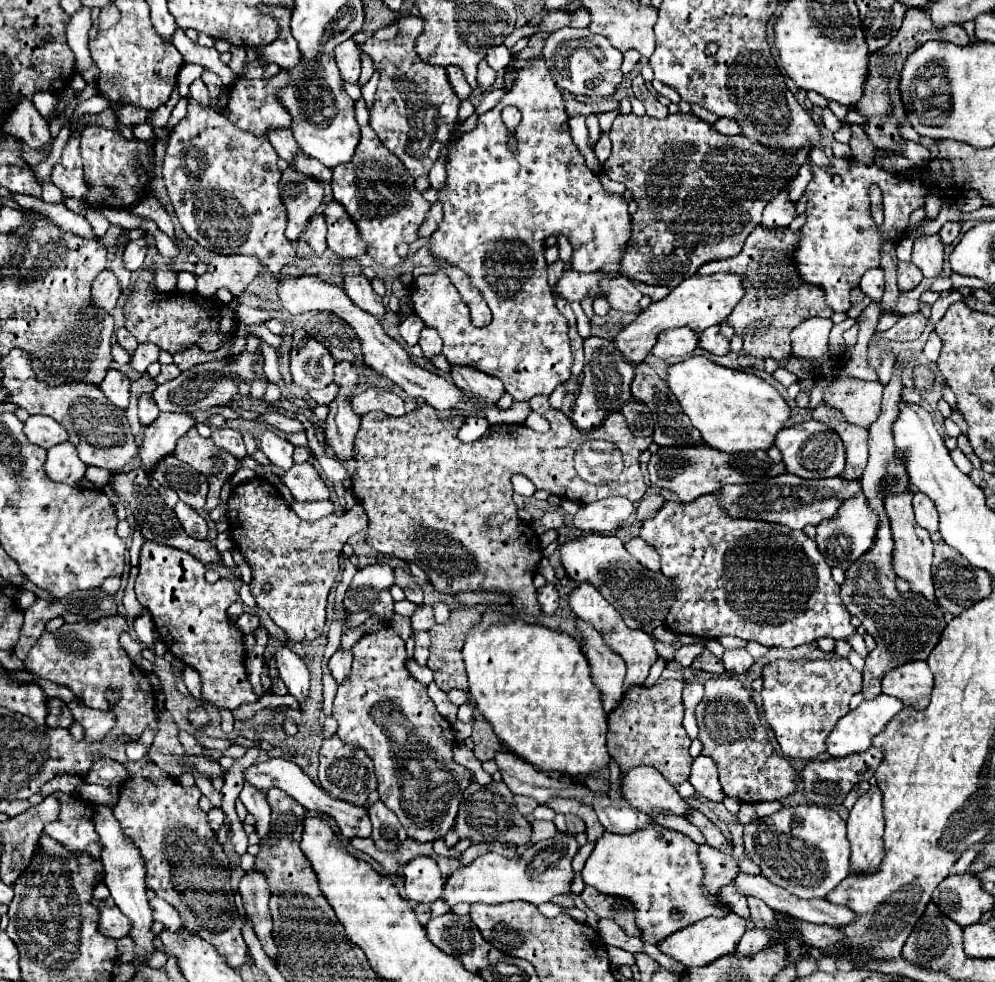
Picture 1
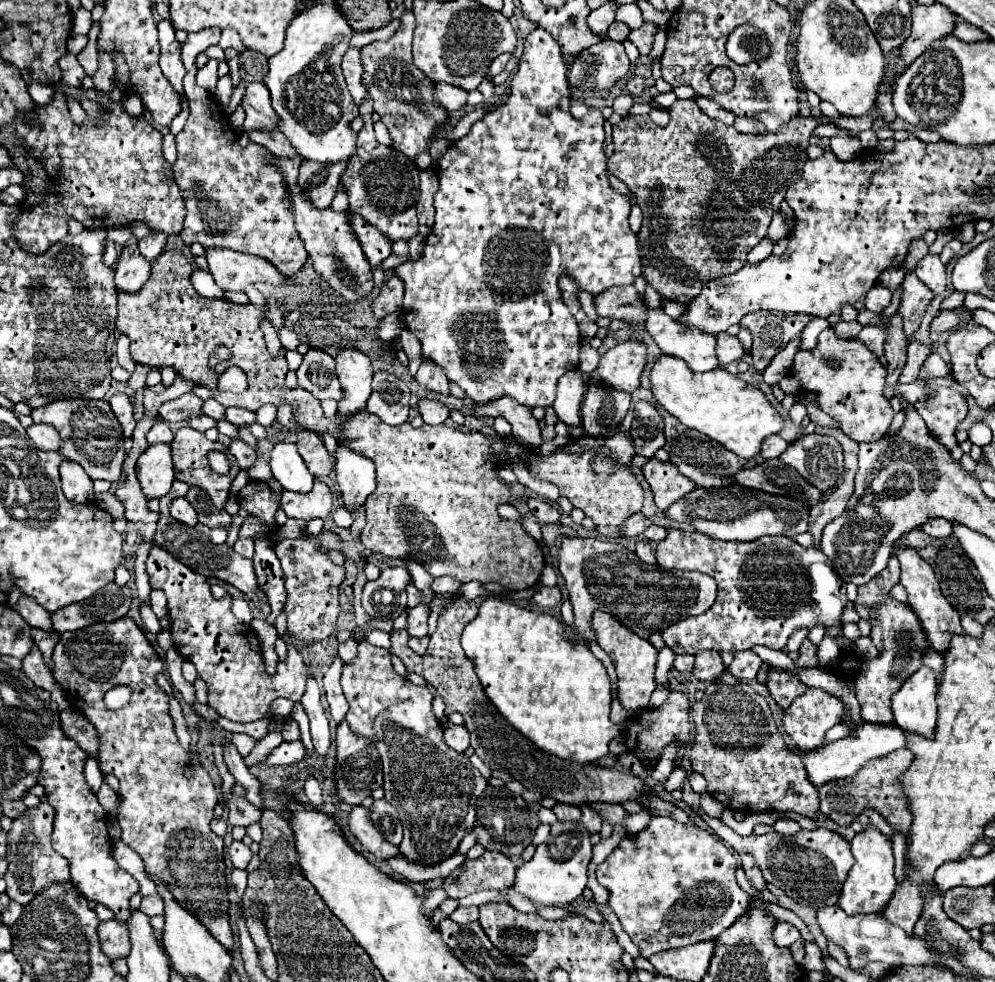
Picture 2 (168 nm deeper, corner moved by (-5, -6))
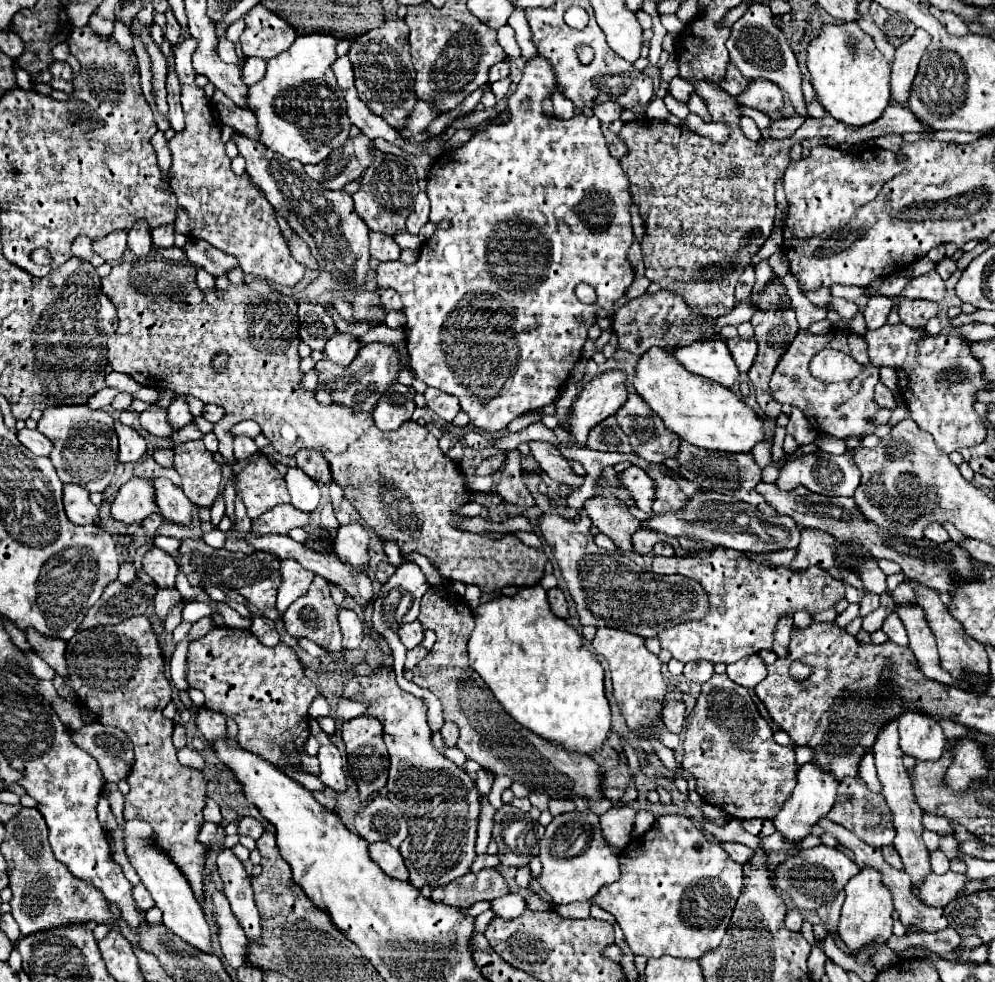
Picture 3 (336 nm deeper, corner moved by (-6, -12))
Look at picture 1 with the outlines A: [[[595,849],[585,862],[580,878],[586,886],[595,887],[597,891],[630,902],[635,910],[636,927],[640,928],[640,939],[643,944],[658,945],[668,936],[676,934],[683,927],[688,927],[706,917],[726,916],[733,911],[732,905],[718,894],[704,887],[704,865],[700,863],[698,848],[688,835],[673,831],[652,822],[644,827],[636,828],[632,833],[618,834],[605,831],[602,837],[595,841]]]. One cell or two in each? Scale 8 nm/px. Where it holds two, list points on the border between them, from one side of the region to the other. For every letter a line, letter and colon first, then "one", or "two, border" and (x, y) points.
A: one

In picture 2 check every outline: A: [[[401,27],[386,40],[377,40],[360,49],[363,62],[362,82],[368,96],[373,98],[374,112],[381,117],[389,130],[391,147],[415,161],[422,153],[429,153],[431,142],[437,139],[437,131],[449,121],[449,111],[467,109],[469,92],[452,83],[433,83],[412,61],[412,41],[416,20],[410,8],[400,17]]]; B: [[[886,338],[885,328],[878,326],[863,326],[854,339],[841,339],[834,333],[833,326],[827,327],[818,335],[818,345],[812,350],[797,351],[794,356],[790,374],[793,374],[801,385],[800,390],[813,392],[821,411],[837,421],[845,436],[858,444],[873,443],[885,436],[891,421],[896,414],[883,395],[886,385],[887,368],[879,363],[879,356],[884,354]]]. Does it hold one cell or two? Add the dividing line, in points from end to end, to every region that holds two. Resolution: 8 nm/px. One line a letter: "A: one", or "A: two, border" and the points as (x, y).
A: two, border (436, 84), (434, 86), (434, 98), (449, 110)
B: two, border (856, 338), (867, 348), (878, 356)

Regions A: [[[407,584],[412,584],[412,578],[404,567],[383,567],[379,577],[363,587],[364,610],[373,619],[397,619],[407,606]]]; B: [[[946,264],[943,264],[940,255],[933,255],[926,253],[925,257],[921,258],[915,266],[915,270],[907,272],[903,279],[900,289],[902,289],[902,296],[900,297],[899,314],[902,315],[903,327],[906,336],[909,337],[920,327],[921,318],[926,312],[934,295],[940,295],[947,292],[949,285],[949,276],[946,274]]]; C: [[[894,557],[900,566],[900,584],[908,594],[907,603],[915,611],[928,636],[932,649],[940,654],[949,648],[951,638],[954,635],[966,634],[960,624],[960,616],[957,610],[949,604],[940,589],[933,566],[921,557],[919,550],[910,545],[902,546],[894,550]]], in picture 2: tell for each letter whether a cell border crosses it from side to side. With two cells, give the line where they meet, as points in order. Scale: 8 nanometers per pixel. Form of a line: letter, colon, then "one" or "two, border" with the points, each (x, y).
A: one
B: two, border (914, 271), (914, 274), (934, 294)
C: one

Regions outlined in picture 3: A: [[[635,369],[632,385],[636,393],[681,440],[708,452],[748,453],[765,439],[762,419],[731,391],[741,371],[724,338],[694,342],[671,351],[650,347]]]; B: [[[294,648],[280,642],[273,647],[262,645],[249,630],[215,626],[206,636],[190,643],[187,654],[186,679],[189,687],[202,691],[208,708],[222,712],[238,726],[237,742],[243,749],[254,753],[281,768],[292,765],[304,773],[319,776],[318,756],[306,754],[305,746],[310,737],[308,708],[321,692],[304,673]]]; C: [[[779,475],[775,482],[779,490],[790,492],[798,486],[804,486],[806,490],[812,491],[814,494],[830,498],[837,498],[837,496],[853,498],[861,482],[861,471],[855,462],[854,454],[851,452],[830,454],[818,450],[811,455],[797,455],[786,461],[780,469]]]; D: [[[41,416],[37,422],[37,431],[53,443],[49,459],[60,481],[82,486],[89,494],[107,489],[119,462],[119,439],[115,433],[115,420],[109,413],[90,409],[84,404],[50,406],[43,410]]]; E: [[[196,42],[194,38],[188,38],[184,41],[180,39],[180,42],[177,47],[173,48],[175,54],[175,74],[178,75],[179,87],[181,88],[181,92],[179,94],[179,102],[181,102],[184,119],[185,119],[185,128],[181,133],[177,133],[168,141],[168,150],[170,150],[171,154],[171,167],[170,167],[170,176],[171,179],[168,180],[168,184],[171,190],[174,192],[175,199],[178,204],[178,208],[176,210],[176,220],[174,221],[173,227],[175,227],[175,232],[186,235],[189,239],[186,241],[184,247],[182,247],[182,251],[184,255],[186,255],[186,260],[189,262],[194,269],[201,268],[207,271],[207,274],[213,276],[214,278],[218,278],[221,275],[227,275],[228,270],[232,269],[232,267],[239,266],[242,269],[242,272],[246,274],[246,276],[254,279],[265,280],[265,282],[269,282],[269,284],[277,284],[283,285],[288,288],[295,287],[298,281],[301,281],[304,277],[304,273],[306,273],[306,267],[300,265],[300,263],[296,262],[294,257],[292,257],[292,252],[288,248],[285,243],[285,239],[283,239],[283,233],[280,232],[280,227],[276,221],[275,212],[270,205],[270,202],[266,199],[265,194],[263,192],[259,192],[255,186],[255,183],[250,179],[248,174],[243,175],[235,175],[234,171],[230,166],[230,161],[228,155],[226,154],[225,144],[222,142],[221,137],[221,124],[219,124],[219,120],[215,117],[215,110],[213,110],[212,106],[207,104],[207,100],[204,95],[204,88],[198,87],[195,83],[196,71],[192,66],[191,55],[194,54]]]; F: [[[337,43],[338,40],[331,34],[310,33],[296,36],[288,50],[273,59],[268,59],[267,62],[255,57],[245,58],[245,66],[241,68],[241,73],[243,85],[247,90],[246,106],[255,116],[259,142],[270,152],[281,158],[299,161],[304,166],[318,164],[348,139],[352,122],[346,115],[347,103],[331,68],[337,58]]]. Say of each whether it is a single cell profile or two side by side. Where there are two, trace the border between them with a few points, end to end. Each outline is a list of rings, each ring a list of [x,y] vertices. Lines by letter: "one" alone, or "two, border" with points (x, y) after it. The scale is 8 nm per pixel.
A: two, border (670, 351), (691, 373), (714, 380), (730, 389)
B: one
C: one
D: one
E: two, border (189, 238), (195, 237), (207, 240), (212, 245), (233, 256), (239, 265)
F: two, border (266, 62), (262, 76), (256, 82), (250, 83), (245, 87)

